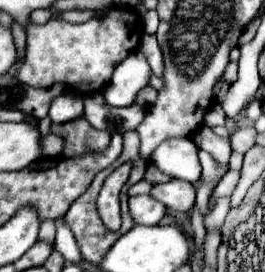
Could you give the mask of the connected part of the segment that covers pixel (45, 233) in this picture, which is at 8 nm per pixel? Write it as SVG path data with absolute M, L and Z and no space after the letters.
M44 221L44 223L40 225L40 235L38 235L38 241L44 241L44 243L54 243L54 235L56 235L54 221Z

